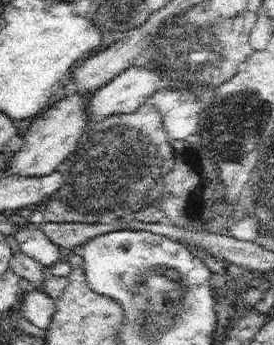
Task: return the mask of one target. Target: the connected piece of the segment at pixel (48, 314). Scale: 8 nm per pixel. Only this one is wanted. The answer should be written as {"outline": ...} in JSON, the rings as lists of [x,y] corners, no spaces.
{"outline":[[[42,290],[27,291],[19,305],[22,316],[37,328],[46,329],[51,322],[55,299]]]}

